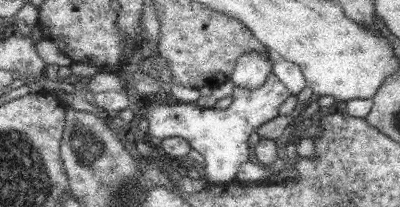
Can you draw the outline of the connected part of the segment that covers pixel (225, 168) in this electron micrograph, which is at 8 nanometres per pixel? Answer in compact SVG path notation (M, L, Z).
M269 73L265 82L255 90L244 92L241 88L233 86L232 90L232 103L223 110L199 107L193 101L178 102L174 105L168 103L154 104L143 111L143 122L146 121L147 125L143 130L143 135L154 136L155 138L186 138L187 142L193 149L198 151L204 158L204 178L207 183L213 184L228 184L230 181L235 180L235 175L239 167L247 162L247 154L249 154L249 134L255 132L261 124L269 122L272 118L277 116L277 108L285 102L285 98L289 96L289 89L273 74Z

